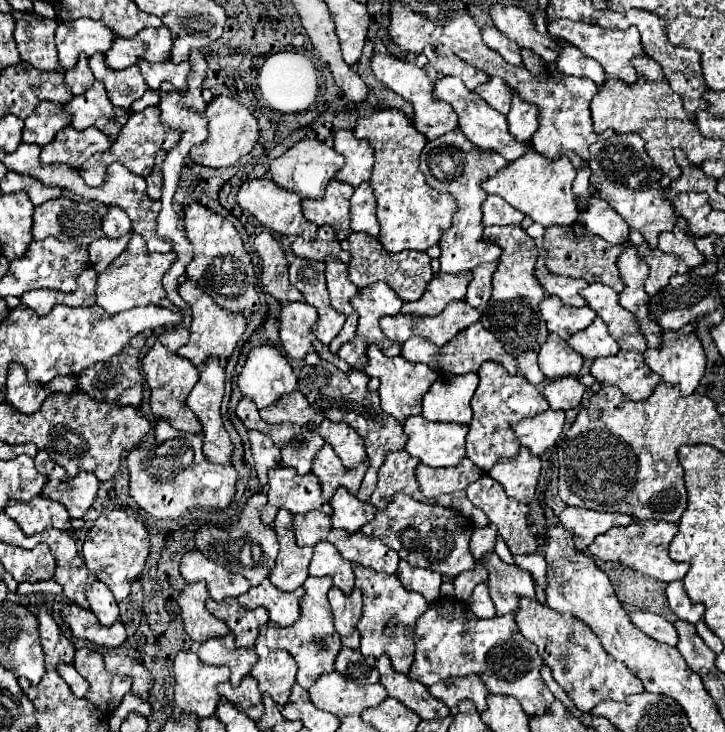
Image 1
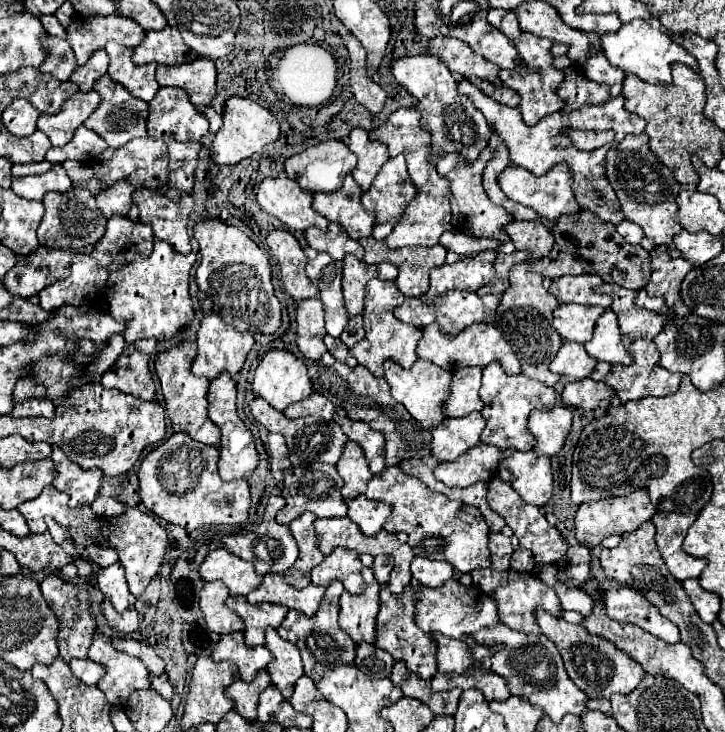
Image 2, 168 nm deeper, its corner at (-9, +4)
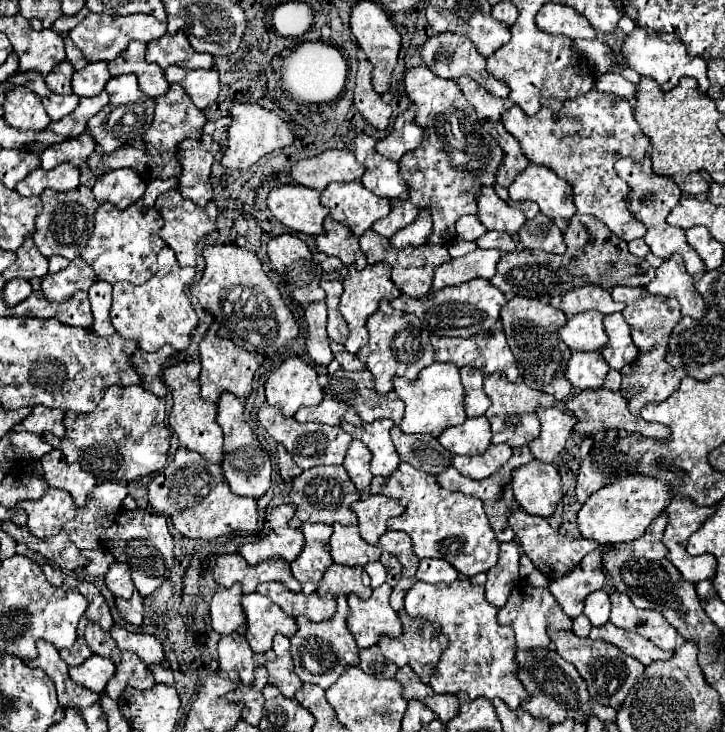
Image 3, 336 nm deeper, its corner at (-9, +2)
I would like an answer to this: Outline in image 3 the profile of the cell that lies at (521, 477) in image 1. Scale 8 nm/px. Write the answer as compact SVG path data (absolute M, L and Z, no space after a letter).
M531 460L513 472L513 492L527 514L549 518L563 496L561 476L553 464Z

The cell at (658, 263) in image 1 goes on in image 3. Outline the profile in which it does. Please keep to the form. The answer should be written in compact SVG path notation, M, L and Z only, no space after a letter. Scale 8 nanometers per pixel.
M673 256L665 260L657 268L655 280L647 286L651 294L671 296L677 298L681 304L683 316L691 316L695 320L703 318L707 314L707 306L703 298L699 298L699 292L695 290L695 280L685 270L685 262L681 256Z

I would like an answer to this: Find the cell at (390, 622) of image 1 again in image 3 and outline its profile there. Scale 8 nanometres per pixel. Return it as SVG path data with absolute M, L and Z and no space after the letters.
M399 614L399 618L403 622L403 636L393 640L381 636L377 646L385 658L397 660L395 664L411 666L421 682L427 684L433 668L449 644L447 636L437 628L437 624L431 624L423 618L411 620L407 614Z

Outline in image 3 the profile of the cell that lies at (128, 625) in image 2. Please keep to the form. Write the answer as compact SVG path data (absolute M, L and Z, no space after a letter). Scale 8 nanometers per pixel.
M135 592L133 598L129 598L129 600L119 598L117 600L117 608L119 608L123 620L127 620L133 626L141 626L141 620L143 620L143 598L141 598L139 592Z

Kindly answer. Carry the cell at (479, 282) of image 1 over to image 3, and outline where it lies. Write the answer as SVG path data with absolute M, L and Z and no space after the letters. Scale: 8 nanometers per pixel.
M575 214L569 220L567 232L567 252L563 256L547 254L547 264L537 264L535 250L515 250L507 252L499 266L497 274L491 278L491 284L497 286L505 296L525 296L525 298L555 298L565 294L575 286L603 286L603 290L611 290L615 286L647 286L655 278L655 268L647 264L647 260L633 256L627 250L627 242L619 236L611 234L603 222L591 216Z

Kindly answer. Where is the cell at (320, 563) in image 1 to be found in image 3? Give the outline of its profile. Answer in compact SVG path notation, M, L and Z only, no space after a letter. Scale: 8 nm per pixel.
M331 564L319 584L319 590L317 594L331 594L331 596L339 596L339 594L357 594L359 598L367 600L373 592L371 586L363 586L361 582L361 574L363 574L363 568L359 566L337 566L337 564Z

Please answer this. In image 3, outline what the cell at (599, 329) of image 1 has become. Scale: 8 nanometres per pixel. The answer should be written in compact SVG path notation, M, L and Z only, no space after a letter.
M621 312L607 314L603 322L605 322L607 336L609 336L609 344L601 350L601 354L611 368L621 370L625 364L631 364L637 358L639 350L631 340L629 324L625 322Z

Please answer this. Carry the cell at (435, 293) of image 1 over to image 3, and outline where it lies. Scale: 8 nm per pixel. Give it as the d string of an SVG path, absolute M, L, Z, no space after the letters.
M481 248L461 258L453 258L451 262L435 270L433 290L441 290L445 286L459 286L475 278L491 280L499 260L501 260L501 250L481 250Z

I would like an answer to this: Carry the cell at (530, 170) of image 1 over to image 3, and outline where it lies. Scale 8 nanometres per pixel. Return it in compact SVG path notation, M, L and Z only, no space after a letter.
M529 164L509 186L509 196L515 202L537 202L541 212L553 220L569 220L575 214L571 184L543 164Z

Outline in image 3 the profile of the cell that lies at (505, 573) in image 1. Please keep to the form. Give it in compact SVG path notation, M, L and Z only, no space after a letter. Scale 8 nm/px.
M517 586L511 596L509 602L499 608L499 624L511 626L515 632L515 640L517 640L517 648L519 650L531 650L531 648L547 648L551 644L549 640L549 626L555 626L557 630L571 630L571 618L561 610L561 606L557 604L557 600L553 598L553 594L547 588L529 588L529 586Z

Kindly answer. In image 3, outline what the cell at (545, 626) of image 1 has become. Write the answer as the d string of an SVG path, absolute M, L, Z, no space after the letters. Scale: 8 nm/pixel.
M549 628L549 636L551 636L551 640L555 644L555 650L559 652L559 656L565 658L567 662L571 662L579 670L579 674L587 682L589 694L595 700L599 700L603 706L611 706L611 708L617 710L623 704L623 700L627 698L627 692L633 688L633 684L637 682L637 678L645 670L645 666L639 660L623 654L613 644L601 642L601 654L591 654L591 650L587 646L587 638L579 638L573 632L563 632L563 630L551 630Z

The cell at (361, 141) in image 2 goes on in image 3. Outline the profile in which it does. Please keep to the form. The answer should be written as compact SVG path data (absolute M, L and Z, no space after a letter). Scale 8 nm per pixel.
M359 134L355 138L355 156L365 166L365 174L361 178L363 186L381 198L407 200L409 186L399 176L397 162L383 158L375 150L375 144L377 144L377 140L371 136L365 136L365 134Z

